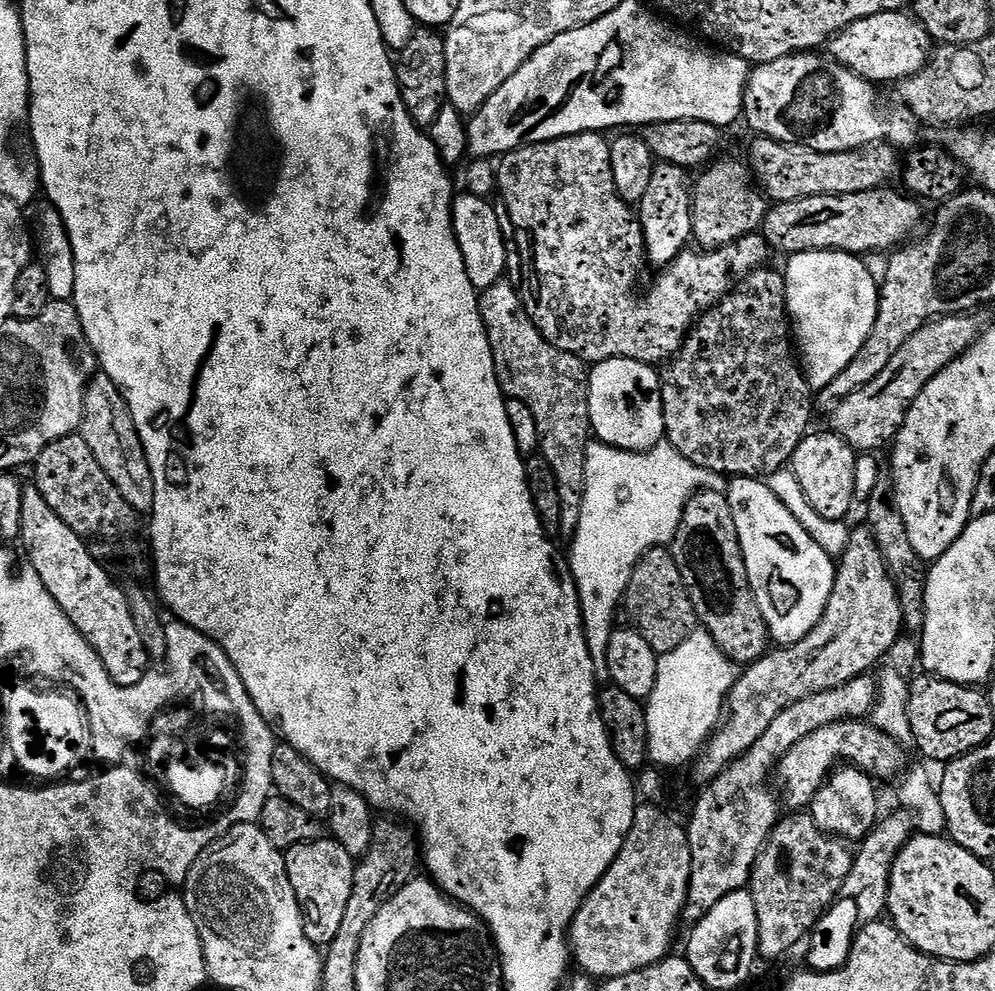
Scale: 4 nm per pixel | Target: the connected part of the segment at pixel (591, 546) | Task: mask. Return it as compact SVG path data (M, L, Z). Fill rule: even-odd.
M589 442L584 445L584 502L580 511L580 521L572 540L572 576L576 579L576 588L580 591L578 603L580 614L584 618L584 637L588 640L588 649L596 663L597 673L608 671L607 646L614 631L612 615L617 615L621 607L624 591L630 582L631 571L635 564L656 547L671 545L678 526L684 517L684 508L688 501L701 491L711 480L713 473L694 466L673 444L661 442L657 448L628 452L625 448L613 448L611 444Z

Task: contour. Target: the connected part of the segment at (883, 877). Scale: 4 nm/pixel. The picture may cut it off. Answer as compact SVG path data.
M904 812L879 819L874 829L859 843L852 859L850 872L843 882L839 898L854 900L858 911L858 924L877 923L887 911L889 874L897 853L911 839L914 828L913 819Z

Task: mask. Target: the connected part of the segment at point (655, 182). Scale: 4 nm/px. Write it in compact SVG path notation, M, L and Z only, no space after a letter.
M657 163L653 170L653 178L644 197L638 203L640 227L647 244L647 255L653 260L671 257L673 248L685 247L688 240L693 239L692 223L694 221L694 192L684 192L684 182L689 173L677 164Z

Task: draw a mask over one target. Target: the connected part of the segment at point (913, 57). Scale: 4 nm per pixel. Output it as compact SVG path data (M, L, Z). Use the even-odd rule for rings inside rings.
M904 10L880 11L868 18L858 19L828 42L829 55L871 84L898 84L920 73L931 59L934 41L911 13Z

